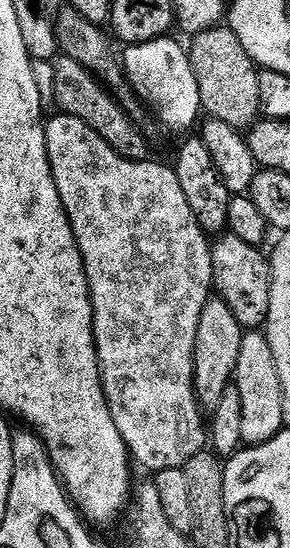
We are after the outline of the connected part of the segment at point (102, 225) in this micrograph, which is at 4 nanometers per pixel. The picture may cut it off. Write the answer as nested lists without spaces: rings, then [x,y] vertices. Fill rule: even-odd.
[[[58,113],[57,118],[45,122],[45,143],[47,156],[51,164],[53,179],[69,217],[81,259],[85,265],[85,275],[89,285],[89,299],[93,302],[93,340],[97,345],[97,362],[101,365],[101,387],[105,390],[105,399],[109,405],[111,416],[115,420],[115,428],[119,428],[119,436],[123,436],[132,461],[146,466],[150,472],[165,469],[182,469],[191,460],[191,456],[202,453],[207,442],[207,426],[201,423],[203,411],[197,405],[197,394],[193,391],[193,349],[195,336],[199,328],[199,316],[213,290],[213,252],[210,239],[197,223],[187,199],[183,196],[177,179],[176,169],[160,166],[154,160],[144,162],[128,162],[111,149],[91,127],[83,124],[83,120],[73,118],[70,114]]]

